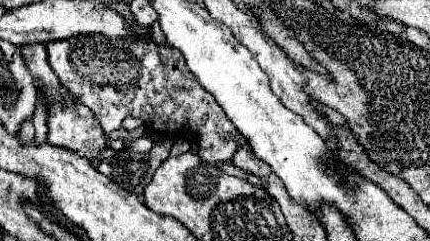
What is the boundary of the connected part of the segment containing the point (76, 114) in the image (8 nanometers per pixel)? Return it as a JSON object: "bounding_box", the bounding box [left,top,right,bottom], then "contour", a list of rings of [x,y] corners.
{"bounding_box":[19,43,107,161],"contour":[[[39,43],[23,45],[23,47],[19,47],[19,51],[21,51],[21,55],[27,63],[29,73],[37,81],[37,89],[43,95],[41,97],[43,103],[47,105],[47,127],[49,127],[47,141],[51,141],[51,145],[57,145],[57,147],[67,147],[67,149],[73,149],[73,151],[81,151],[81,155],[87,155],[87,159],[91,159],[91,161],[97,159],[99,151],[107,147],[103,129],[99,127],[99,121],[95,119],[91,109],[85,107],[83,103],[79,103],[79,99],[73,97],[67,91],[67,87],[63,87],[59,77],[53,73],[53,69],[49,67],[45,45],[39,45]]]}

